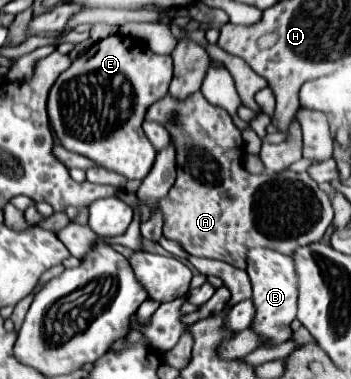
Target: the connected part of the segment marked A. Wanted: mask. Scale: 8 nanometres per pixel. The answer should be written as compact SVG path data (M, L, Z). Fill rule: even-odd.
M201 92L191 94L187 100L177 102L169 94L155 102L145 120L155 120L165 124L169 130L175 148L177 148L177 180L169 194L159 202L161 212L165 216L163 234L175 242L179 242L191 256L199 258L215 258L229 262L235 268L245 268L245 252L253 246L263 246L277 250L281 254L293 254L297 248L305 244L319 242L333 220L331 198L319 188L319 184L307 172L283 172L283 186L275 180L275 176L253 176L245 170L245 142L241 138L239 128L233 124L231 114L215 104L209 104ZM269 184L269 200L257 200L259 192Z

